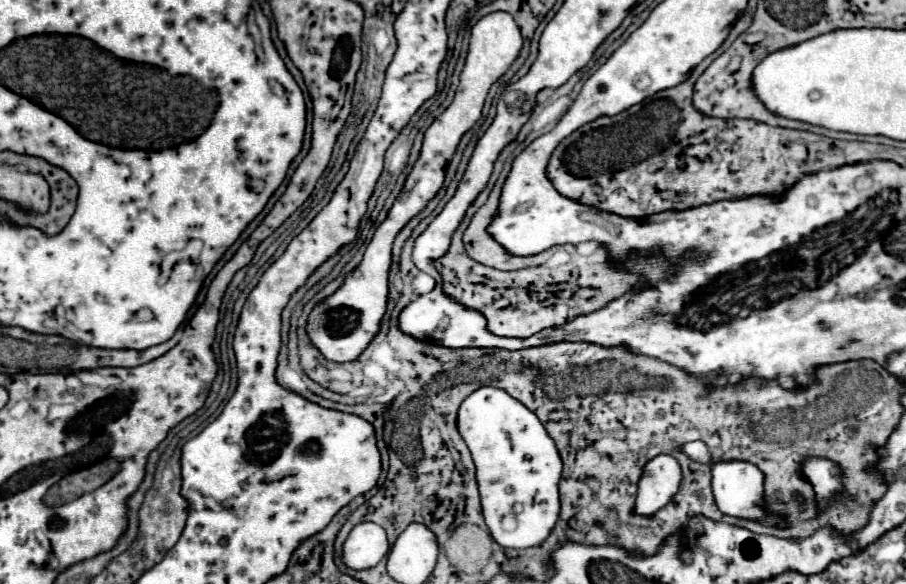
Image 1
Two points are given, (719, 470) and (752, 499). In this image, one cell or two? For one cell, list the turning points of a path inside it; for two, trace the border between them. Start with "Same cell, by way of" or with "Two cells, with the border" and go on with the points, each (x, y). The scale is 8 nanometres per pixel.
Same cell, by way of (736, 487)

